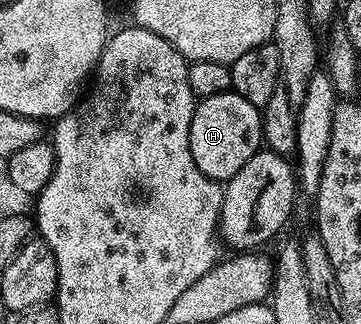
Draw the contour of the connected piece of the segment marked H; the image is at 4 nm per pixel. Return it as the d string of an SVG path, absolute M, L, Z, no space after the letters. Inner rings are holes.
M232 90L198 99L191 118L189 141L195 166L199 166L207 178L227 182L239 174L239 170L243 170L243 166L247 166L249 159L262 147L261 112L247 102L247 98Z

